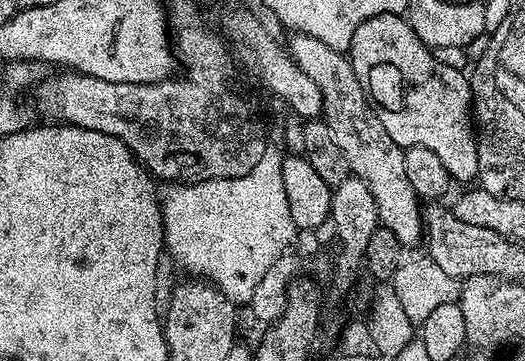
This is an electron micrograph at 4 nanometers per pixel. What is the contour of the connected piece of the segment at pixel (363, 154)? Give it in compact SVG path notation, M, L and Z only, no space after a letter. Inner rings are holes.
M299 34L291 37L286 48L292 61L314 80L322 90L324 103L324 123L330 126L330 134L334 134L334 142L338 142L338 150L346 158L351 175L366 185L378 206L380 224L385 228L399 229L400 220L396 211L403 206L404 200L413 199L414 193L408 186L406 166L404 165L404 149L386 134L386 126L382 126L380 117L367 96L364 87L352 69L352 61L343 52L330 50L316 38Z

